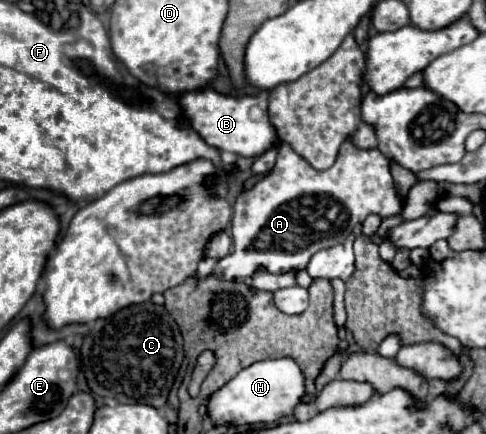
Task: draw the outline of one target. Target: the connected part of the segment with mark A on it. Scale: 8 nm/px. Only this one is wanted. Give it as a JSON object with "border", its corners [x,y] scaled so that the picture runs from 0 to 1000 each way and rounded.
{"border":[[[718,320],[702,329],[693,371],[673,394],[644,389],[619,357],[611,357],[591,329],[574,339],[566,389],[537,412],[521,435],[492,449],[479,477],[479,583],[442,606],[438,634],[455,643],[496,643],[516,638],[533,611],[553,629],[591,629],[591,620],[628,620],[636,597],[656,578],[698,555],[710,555],[735,514],[747,514],[755,495],[776,491],[784,500],[805,500],[825,486],[825,468],[809,435],[809,408],[796,362],[776,343],[747,348],[735,343]]]}

